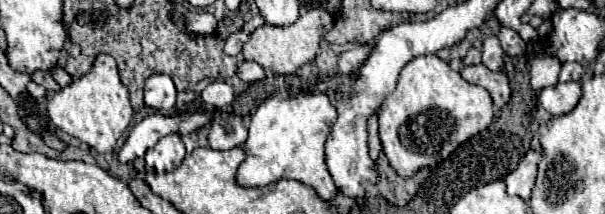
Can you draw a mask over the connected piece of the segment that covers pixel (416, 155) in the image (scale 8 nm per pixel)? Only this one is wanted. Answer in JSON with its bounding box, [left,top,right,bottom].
[378,55,494,177]

